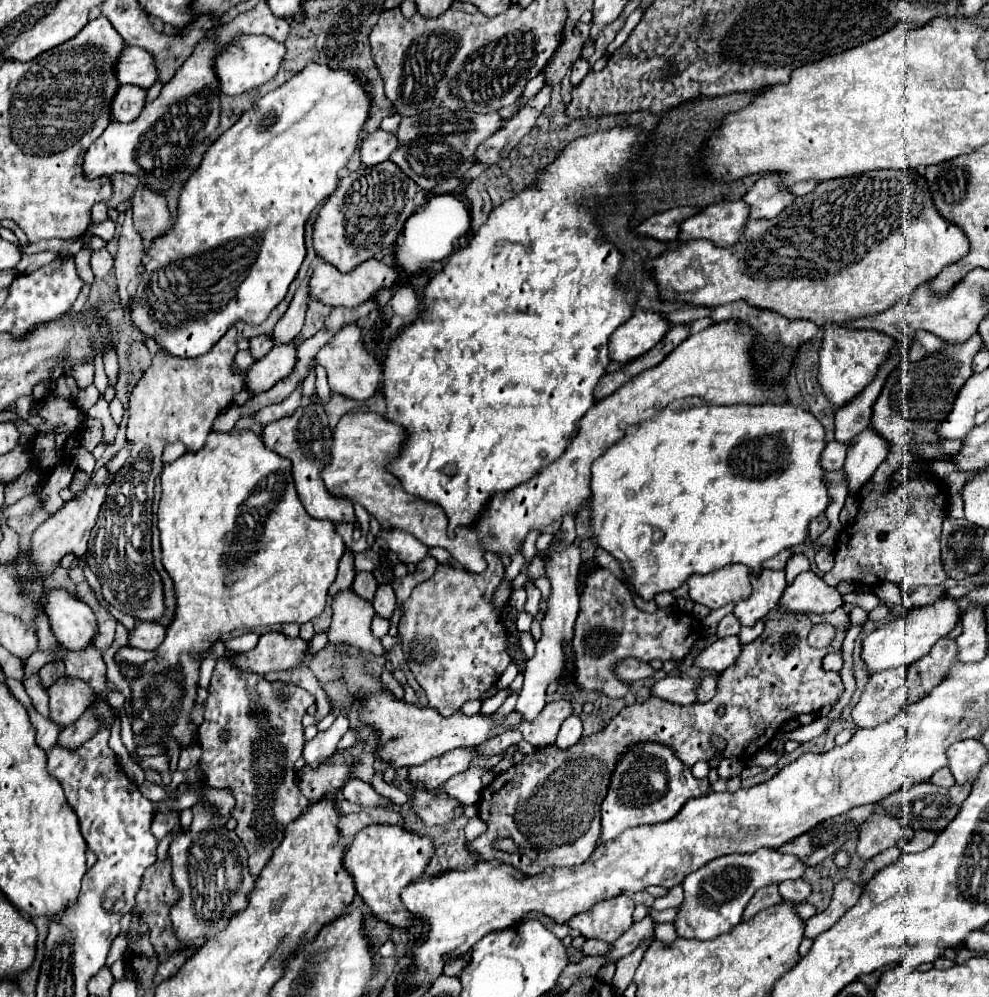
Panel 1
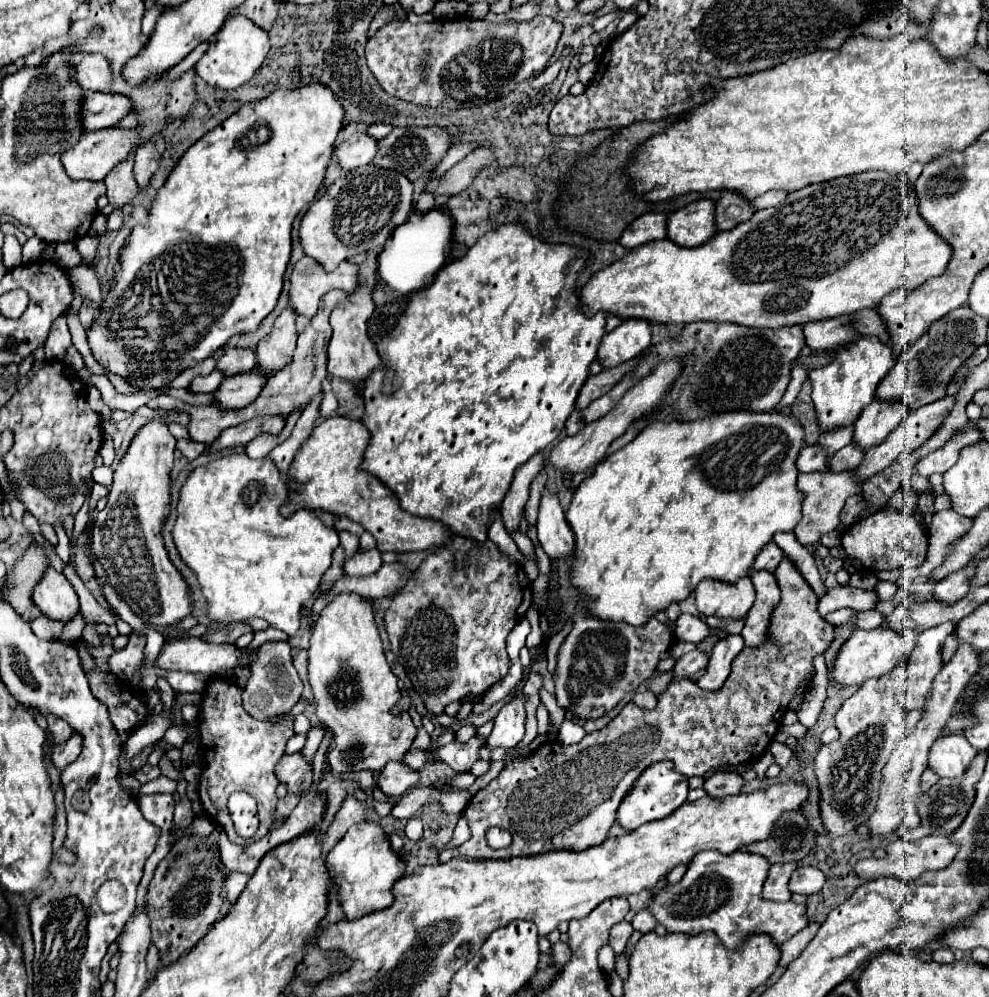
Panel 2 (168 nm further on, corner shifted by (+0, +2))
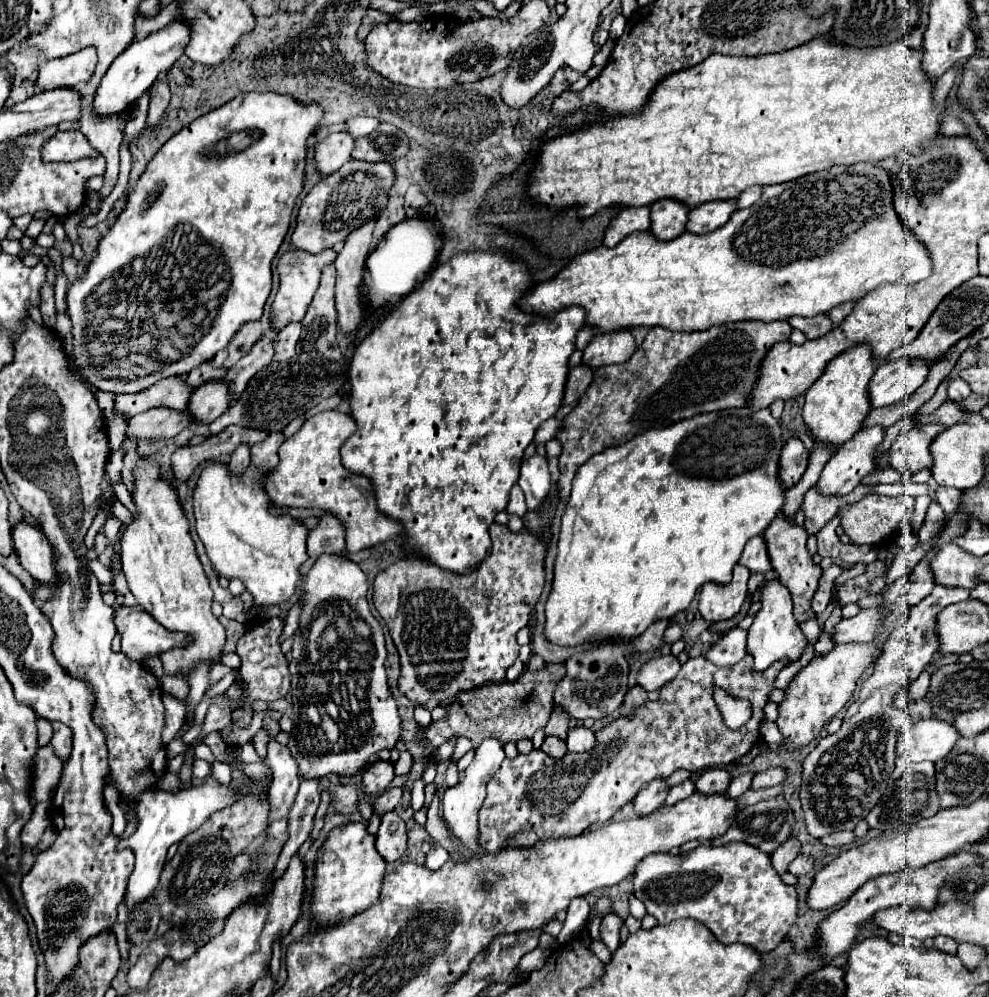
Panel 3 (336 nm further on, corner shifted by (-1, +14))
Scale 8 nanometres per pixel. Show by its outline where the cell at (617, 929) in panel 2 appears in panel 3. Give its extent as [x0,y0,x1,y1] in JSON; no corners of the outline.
[602,913,624,953]

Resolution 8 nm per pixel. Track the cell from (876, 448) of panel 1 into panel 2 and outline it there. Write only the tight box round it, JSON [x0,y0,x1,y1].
[853,401,909,449]

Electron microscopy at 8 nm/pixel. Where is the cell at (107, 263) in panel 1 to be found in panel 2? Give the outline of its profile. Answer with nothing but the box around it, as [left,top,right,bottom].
[55,243,81,269]

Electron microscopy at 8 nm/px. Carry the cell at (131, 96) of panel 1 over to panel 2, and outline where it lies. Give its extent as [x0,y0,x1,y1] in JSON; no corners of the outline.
[81,91,129,131]

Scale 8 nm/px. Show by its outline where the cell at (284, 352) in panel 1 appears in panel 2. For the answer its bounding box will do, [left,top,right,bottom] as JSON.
[213,371,267,409]

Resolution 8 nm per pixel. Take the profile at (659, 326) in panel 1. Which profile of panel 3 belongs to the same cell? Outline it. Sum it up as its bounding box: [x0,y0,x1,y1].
[582,329,638,369]

